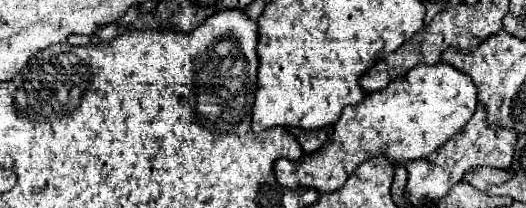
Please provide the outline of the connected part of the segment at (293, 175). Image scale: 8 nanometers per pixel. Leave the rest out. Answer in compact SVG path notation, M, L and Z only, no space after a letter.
M444 62L414 66L404 78L396 78L384 90L366 94L360 104L346 106L334 124L330 140L320 150L294 162L294 170L288 170L288 160L276 160L274 176L284 188L304 186L316 192L336 192L356 166L368 158L384 156L392 164L426 158L468 122L476 104L476 86L466 74Z

